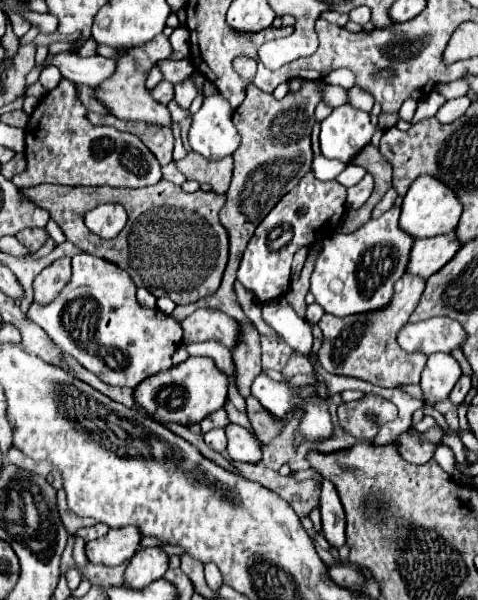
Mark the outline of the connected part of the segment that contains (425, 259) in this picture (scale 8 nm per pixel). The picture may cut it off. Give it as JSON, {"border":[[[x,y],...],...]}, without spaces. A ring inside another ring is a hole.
{"border":[[[456,231],[430,239],[416,239],[406,271],[430,277],[432,273],[440,271],[458,253],[460,247],[462,243],[456,239]]]}

